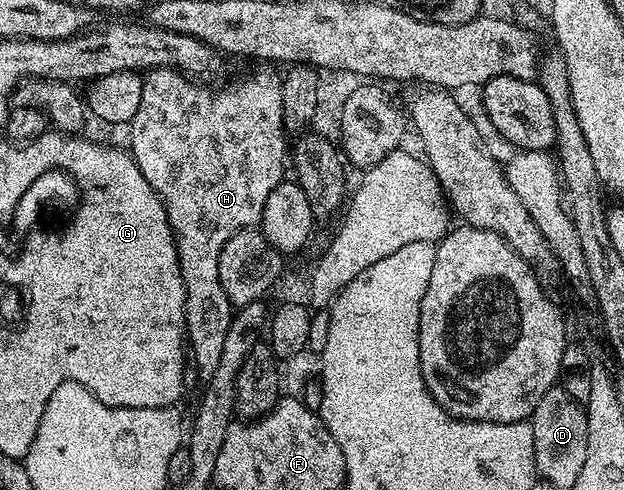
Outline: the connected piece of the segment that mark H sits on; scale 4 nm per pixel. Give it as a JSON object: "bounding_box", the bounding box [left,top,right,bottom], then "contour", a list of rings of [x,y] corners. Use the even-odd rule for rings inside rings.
{"bounding_box":[129,68,289,374],"contour":[[[152,68],[143,76],[141,104],[136,116],[129,123],[131,157],[137,162],[141,174],[145,174],[145,182],[149,182],[149,186],[153,186],[153,190],[162,198],[171,229],[175,232],[175,244],[179,247],[179,265],[187,295],[186,339],[189,341],[190,355],[191,352],[195,355],[195,364],[203,371],[203,374],[210,374],[213,370],[217,370],[217,362],[221,362],[221,349],[225,347],[225,334],[229,330],[229,322],[233,315],[233,307],[225,294],[224,287],[221,286],[221,277],[218,273],[218,258],[221,256],[222,247],[229,238],[233,237],[233,234],[237,234],[241,229],[254,228],[258,225],[260,218],[263,217],[265,202],[269,199],[269,194],[277,185],[284,183],[283,159],[286,156],[288,159],[289,156],[289,140],[287,144],[288,137],[283,127],[282,83],[278,75],[275,77],[271,72],[255,72],[248,80],[239,80],[236,84],[221,89],[220,92],[210,92],[207,88],[210,87],[184,76],[181,72],[176,72],[174,68]]]}

